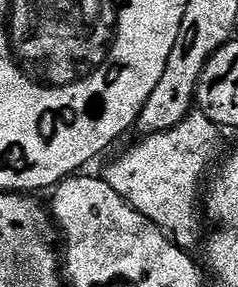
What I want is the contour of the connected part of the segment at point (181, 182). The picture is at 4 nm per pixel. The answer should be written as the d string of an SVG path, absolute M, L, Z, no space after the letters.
M190 111L175 127L142 136L138 145L131 146L118 161L106 167L103 180L139 215L151 219L179 248L196 250L196 245L203 241L199 202L203 197L205 172L212 170L218 160L221 136L222 130L207 115Z

